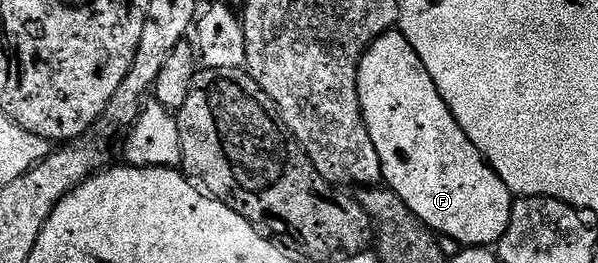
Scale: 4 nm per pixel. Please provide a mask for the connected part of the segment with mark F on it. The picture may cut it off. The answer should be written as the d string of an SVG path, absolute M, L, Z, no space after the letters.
M401 31L385 33L383 37L378 37L370 45L370 50L362 56L362 63L358 68L358 90L360 91L360 107L364 115L364 123L368 127L368 135L372 135L372 143L376 143L376 152L382 164L382 181L388 188L396 195L400 195L400 199L404 199L406 206L434 233L450 236L461 247L497 246L499 239L508 231L508 223L516 198L508 191L508 187L504 187L504 179L500 179L500 175L496 175L496 171L484 160L482 153L472 143L472 139L468 139L468 135L464 135L460 123L454 121L454 116L447 110L444 99L439 97L436 91L436 83L430 81L428 67L424 67L420 63L420 59L414 56L412 43L406 41L406 37Z

